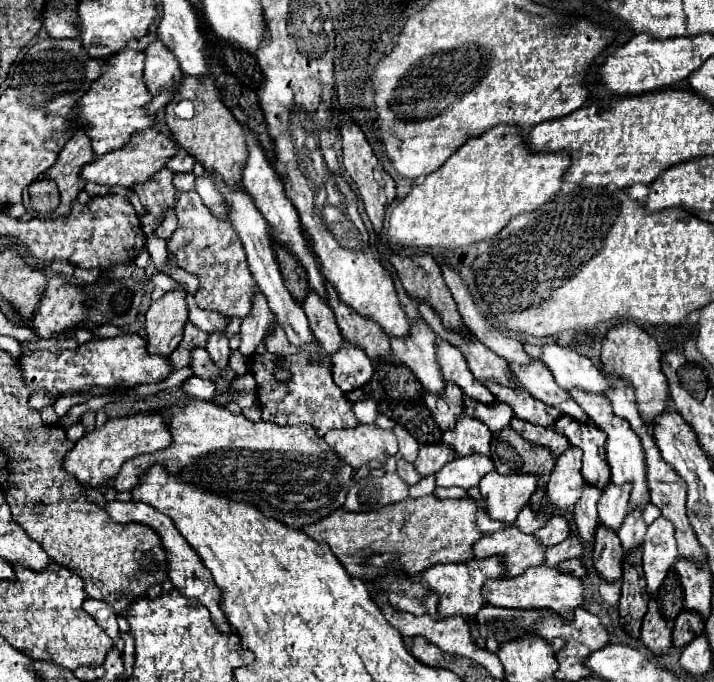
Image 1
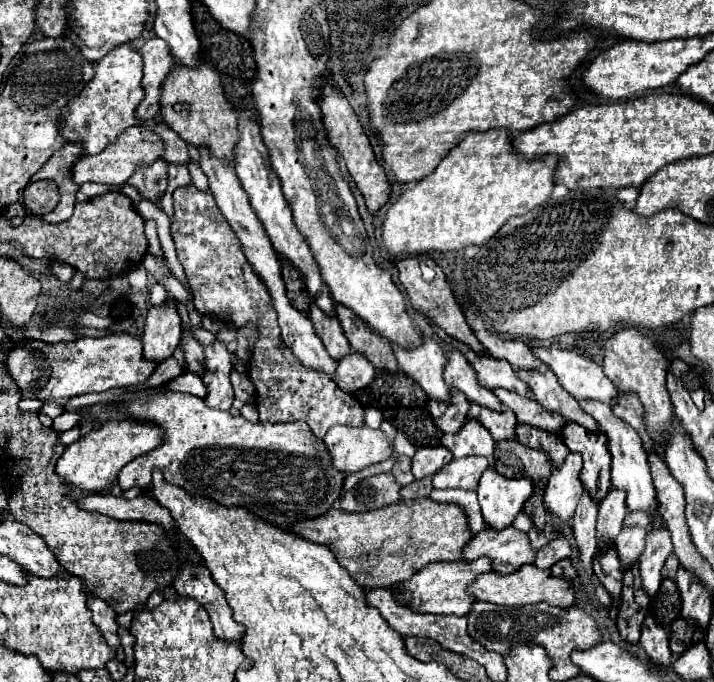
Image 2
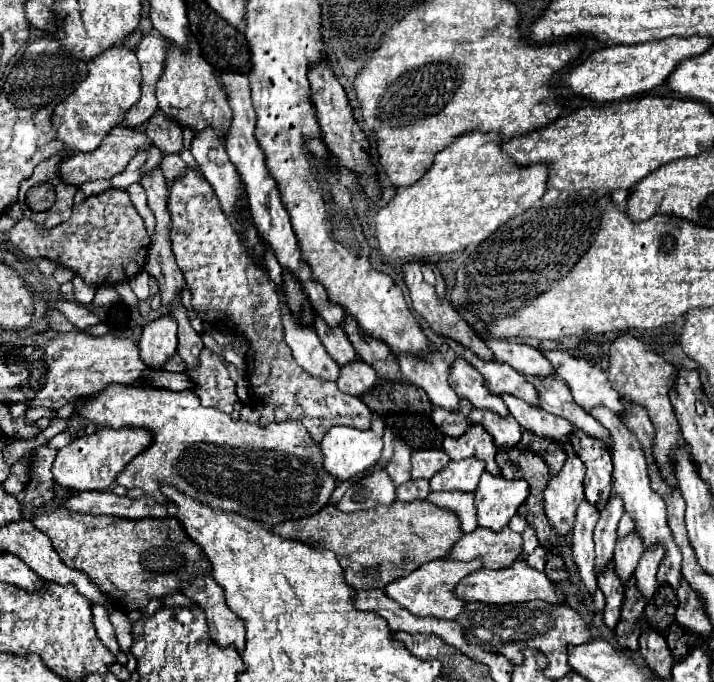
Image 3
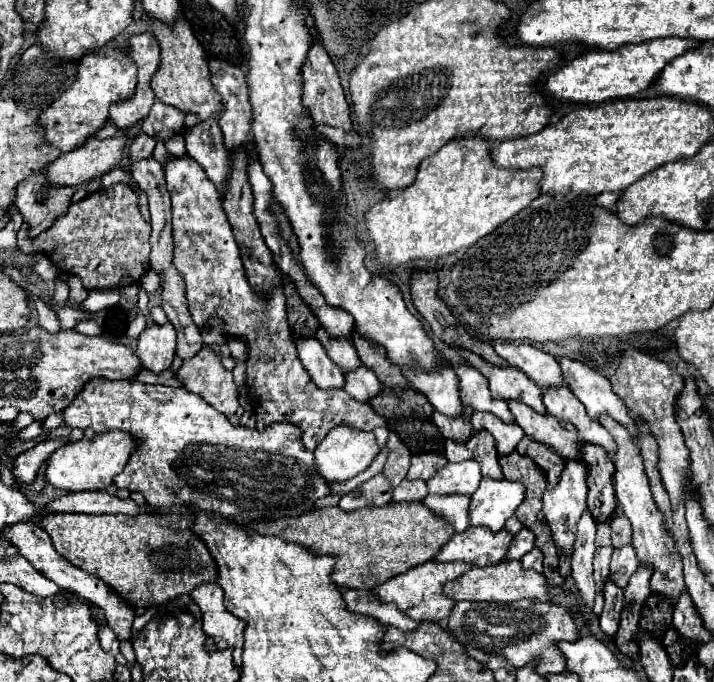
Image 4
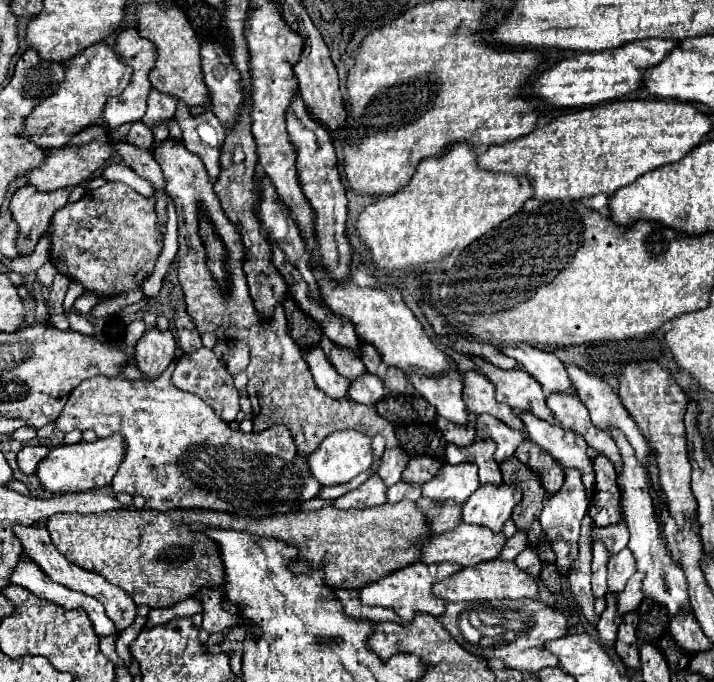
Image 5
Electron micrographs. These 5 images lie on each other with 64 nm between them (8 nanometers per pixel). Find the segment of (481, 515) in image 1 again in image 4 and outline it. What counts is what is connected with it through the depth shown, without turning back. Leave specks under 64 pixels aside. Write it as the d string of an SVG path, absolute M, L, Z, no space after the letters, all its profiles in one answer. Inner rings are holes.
M428 494L424 498L424 504L434 510L440 518L446 518L448 524L454 526L456 532L464 532L470 528L470 518L468 518L468 506L470 506L470 496L462 494Z

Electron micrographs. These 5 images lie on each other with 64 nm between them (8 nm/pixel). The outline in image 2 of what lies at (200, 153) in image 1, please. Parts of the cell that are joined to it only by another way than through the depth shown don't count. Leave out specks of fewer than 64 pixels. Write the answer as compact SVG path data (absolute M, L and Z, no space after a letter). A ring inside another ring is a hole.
M200 64L196 70L188 70L184 66L178 66L178 72L172 72L170 78L166 78L162 86L162 100L160 100L160 110L164 122L176 130L184 142L196 146L196 148L208 148L210 156L228 160L230 164L234 162L234 150L240 140L238 132L238 116L232 110L230 102L224 96L220 74L216 70L210 70L206 64ZM176 102L188 102L192 106L190 112L176 112L172 106Z

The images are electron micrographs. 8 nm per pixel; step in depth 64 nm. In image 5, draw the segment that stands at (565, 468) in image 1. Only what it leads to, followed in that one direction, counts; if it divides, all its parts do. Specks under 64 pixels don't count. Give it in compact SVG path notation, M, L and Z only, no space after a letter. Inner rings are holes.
M568 468L562 488L556 494L544 498L544 510L540 514L540 524L552 544L552 550L556 552L556 564L560 570L570 568L572 558L576 558L580 520L584 518L586 510L588 510L588 496L586 496L586 488L582 484L582 474L576 468Z

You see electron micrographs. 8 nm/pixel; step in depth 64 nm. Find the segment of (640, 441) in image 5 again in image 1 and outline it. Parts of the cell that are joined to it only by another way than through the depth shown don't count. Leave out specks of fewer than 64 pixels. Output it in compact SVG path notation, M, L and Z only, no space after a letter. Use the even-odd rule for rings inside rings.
M546 344L538 350L536 358L540 358L550 368L556 384L562 388L582 388L594 394L604 394L608 388L608 380L600 368L572 348Z

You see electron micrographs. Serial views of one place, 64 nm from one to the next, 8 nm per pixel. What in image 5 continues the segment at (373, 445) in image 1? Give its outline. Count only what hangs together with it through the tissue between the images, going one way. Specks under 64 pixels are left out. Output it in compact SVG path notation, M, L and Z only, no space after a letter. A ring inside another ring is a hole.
M336 430L328 434L322 444L308 456L308 464L312 470L312 476L322 484L322 486L336 486L336 484L346 484L360 472L368 470L372 464L372 438L366 434L360 434L358 430Z

